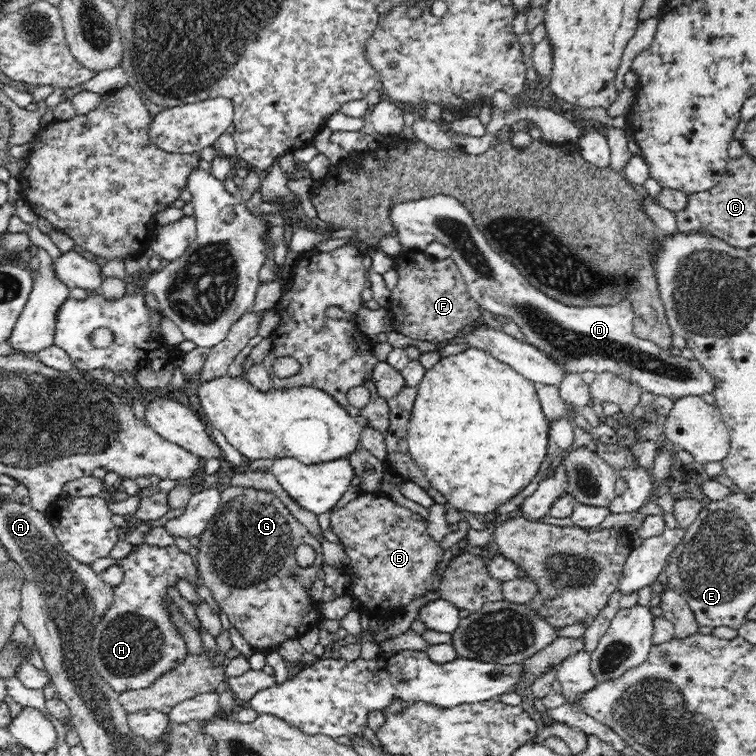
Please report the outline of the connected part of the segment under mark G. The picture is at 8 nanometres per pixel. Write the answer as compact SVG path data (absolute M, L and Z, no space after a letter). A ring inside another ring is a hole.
M230 485L222 488L221 500L219 512L199 536L196 559L199 576L211 590L219 608L228 615L230 624L255 651L264 654L276 652L281 642L299 639L322 620L320 604L314 603L307 593L324 563L320 541L271 492ZM300 544L308 544L315 550L315 561L311 566L302 568L296 563L294 553Z

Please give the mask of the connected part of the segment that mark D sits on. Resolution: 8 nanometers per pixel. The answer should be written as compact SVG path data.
M436 195L420 200L398 202L390 206L390 219L396 227L396 237L402 248L407 250L422 250L424 252L428 243L438 241L451 250L451 257L461 270L462 276L468 285L471 297L478 303L478 306L489 310L495 316L506 316L512 318L512 322L525 336L525 341L538 350L541 350L548 358L551 358L558 367L562 367L566 373L593 372L612 373L642 387L642 391L651 392L658 396L668 397L676 402L686 396L698 396L703 394L713 395L717 388L717 381L708 373L698 359L688 359L674 356L669 349L662 349L652 341L638 338L634 335L633 319L635 311L629 302L622 300L618 304L606 305L604 308L570 308L564 306L546 294L542 294L524 278L508 260L502 258L498 252L488 246L488 240L484 238L469 210L452 196Z

